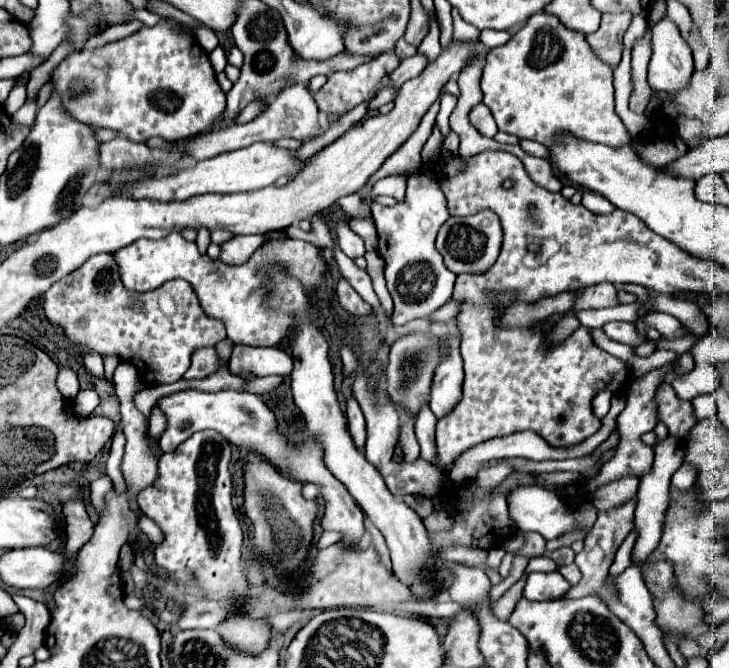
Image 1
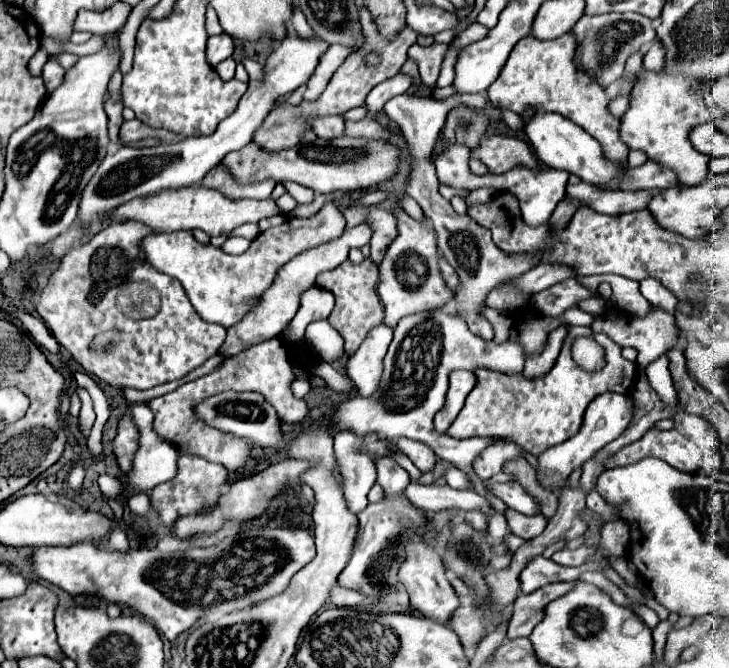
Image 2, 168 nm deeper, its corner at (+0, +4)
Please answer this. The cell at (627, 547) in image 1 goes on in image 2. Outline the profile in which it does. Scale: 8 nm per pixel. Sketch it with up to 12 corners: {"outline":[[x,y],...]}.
{"outline":[[645,605],[631,608],[651,629],[660,621],[656,613]]}

